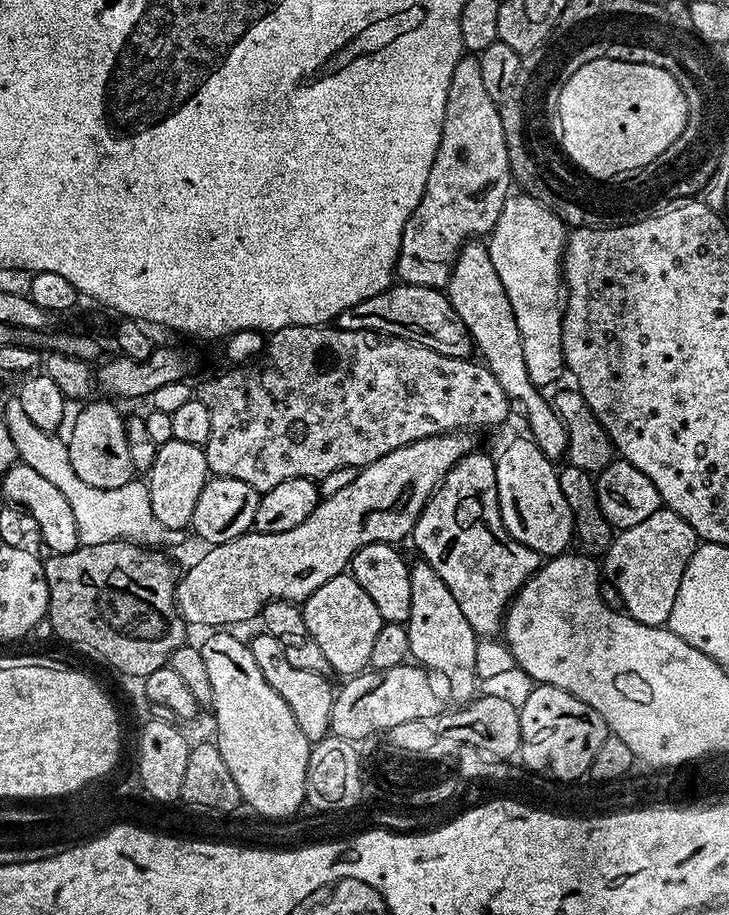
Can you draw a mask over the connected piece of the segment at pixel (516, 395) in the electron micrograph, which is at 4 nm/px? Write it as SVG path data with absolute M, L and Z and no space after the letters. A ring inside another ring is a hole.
M469 242L460 249L452 264L446 295L458 318L462 318L466 330L472 335L479 359L488 367L490 374L498 378L498 386L502 386L509 401L516 403L517 400L520 403L524 420L528 423L527 435L538 446L538 450L546 454L546 458L559 461L559 456L561 459L568 451L568 427L552 407L551 399L536 388L534 382L530 382L526 354L522 350L522 334L518 334L518 321L514 318L510 298L506 298L506 289L494 271L494 262L490 262L487 243Z

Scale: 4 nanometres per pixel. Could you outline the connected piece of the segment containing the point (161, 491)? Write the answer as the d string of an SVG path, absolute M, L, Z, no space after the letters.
M174 439L159 445L152 469L146 473L150 503L155 517L162 522L163 526L172 530L187 529L192 523L198 494L202 494L202 486L206 486L208 479L210 479L208 463L201 445L178 442Z

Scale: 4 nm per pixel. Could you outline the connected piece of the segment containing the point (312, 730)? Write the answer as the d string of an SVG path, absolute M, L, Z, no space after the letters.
M257 631L257 636L250 640L250 647L254 654L254 662L258 662L258 670L262 670L262 678L270 682L270 686L290 706L290 714L294 714L294 722L298 722L298 730L306 734L310 742L325 740L332 730L332 711L334 710L334 698L337 689L332 688L332 680L322 674L314 674L314 670L297 670L286 659L286 653L282 645L270 634Z

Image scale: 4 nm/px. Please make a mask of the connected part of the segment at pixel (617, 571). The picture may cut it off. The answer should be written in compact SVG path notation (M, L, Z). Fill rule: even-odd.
M663 506L650 518L638 522L638 526L617 531L602 557L602 572L607 579L609 576L616 580L623 611L646 626L667 625L670 610L674 610L674 598L678 598L678 586L682 586L682 574L686 574L686 562L690 562L697 543L690 522Z

